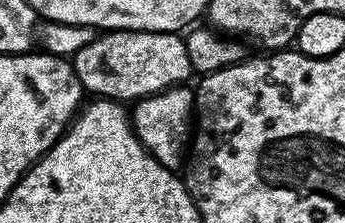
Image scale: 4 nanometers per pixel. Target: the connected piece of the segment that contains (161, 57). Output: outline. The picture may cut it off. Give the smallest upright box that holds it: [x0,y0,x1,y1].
[71,30,195,104]

